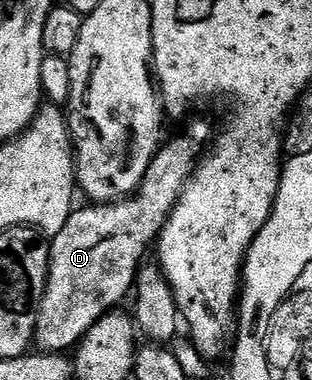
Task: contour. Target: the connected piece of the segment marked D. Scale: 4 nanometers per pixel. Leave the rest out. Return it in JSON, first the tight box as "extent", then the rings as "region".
{"extent":[34,121,211,353],"region":[[[201,121],[195,122],[189,129],[191,137],[183,135],[160,146],[153,161],[146,170],[145,177],[138,190],[126,199],[112,203],[88,204],[72,210],[65,229],[50,240],[51,256],[49,257],[49,273],[43,300],[39,306],[39,316],[35,326],[34,346],[43,353],[67,353],[78,344],[83,334],[104,315],[108,314],[123,298],[132,294],[140,274],[139,262],[147,251],[147,246],[154,244],[159,238],[164,224],[167,223],[172,209],[179,200],[188,181],[194,176],[199,156],[202,154],[201,143],[208,142],[211,132]]]}

